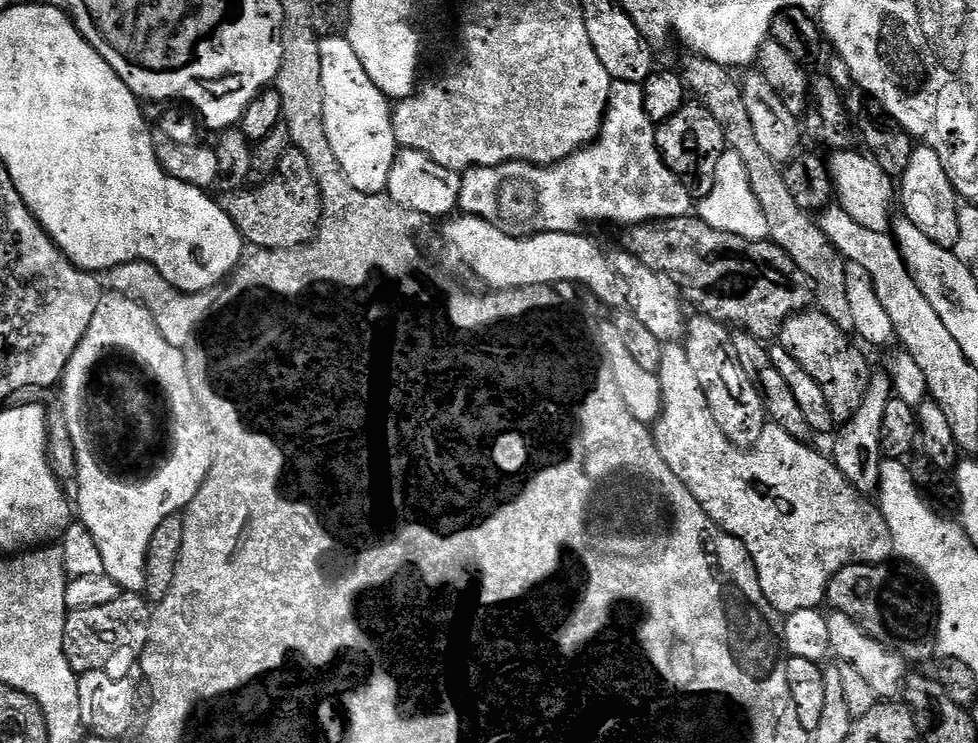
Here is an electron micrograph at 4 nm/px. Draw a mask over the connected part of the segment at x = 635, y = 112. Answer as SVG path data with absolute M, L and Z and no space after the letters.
M617 80L612 85L600 135L591 144L557 164L512 162L512 174L518 172L522 180L540 180L544 210L538 218L544 232L579 233L587 220L639 226L689 215L694 208L692 195L664 165L656 145L656 130L657 125L646 114L643 87Z

